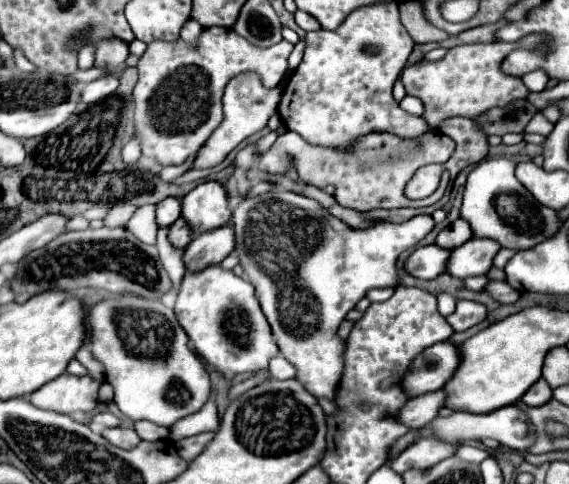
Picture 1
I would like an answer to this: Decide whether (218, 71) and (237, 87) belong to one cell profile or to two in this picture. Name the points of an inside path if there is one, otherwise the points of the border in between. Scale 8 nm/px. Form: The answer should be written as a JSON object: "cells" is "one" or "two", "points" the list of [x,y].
{"cells":"two","points":[[211,135],[222,123],[223,95],[228,82],[232,78],[235,78],[238,74],[252,71],[260,75],[266,88],[282,85]]}

